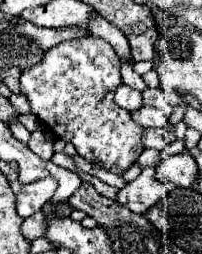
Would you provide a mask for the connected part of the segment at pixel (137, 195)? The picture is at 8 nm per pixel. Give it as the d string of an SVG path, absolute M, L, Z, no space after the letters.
M144 167L142 173L126 183L116 195L116 201L134 213L146 213L154 203L158 203L170 191L168 183L160 183L154 177L154 169Z

